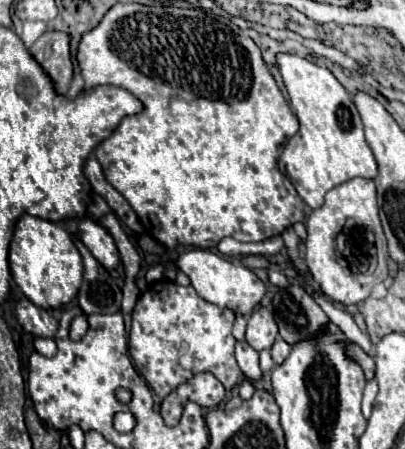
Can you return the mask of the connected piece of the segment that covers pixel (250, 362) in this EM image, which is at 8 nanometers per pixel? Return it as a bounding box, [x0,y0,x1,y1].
[234,341,262,381]

